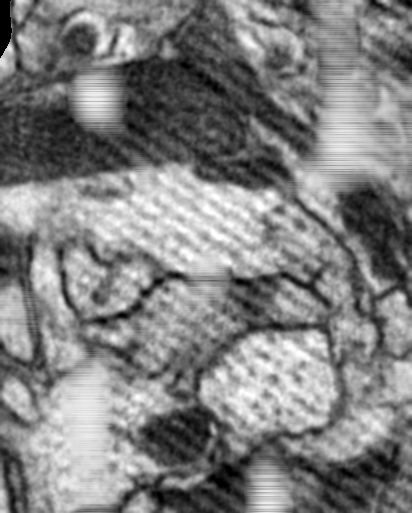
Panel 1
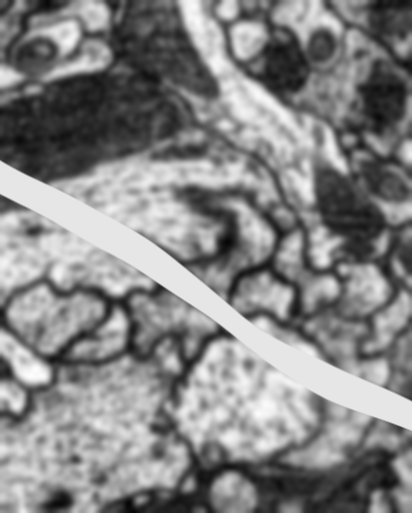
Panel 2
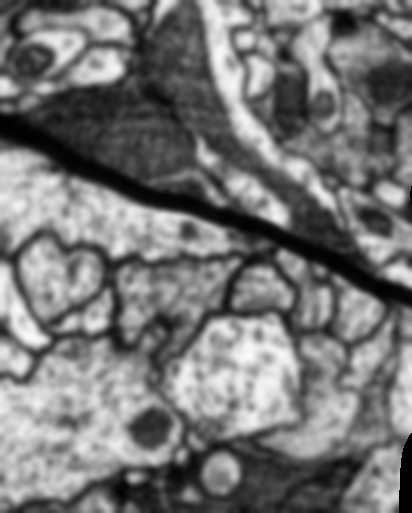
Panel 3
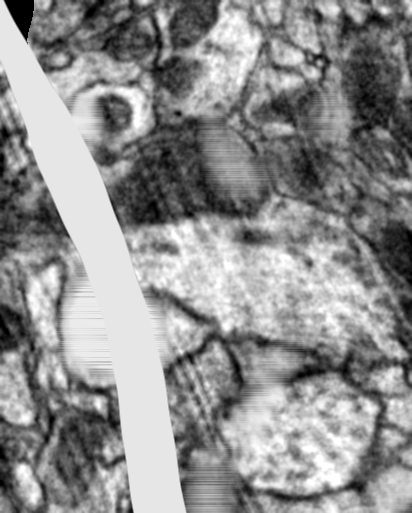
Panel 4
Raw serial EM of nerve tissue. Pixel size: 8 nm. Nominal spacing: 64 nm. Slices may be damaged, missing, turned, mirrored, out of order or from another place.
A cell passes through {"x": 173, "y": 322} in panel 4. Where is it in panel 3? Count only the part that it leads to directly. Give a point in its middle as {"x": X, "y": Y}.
{"x": 57, "y": 285}

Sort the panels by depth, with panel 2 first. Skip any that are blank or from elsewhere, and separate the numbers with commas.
2, 3, 1, 4

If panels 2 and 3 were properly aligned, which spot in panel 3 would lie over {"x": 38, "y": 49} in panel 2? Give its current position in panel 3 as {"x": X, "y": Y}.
{"x": 38, "y": 53}

